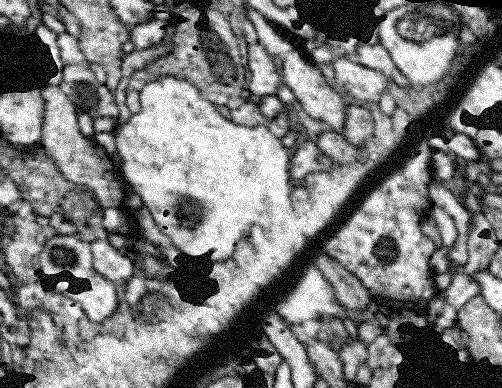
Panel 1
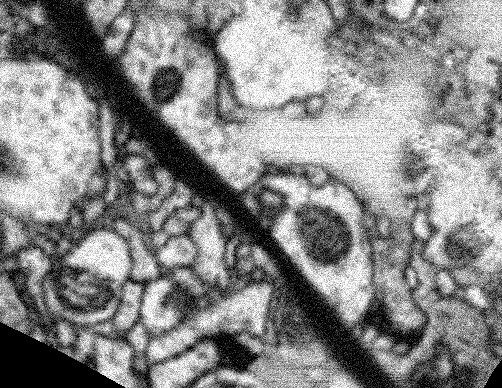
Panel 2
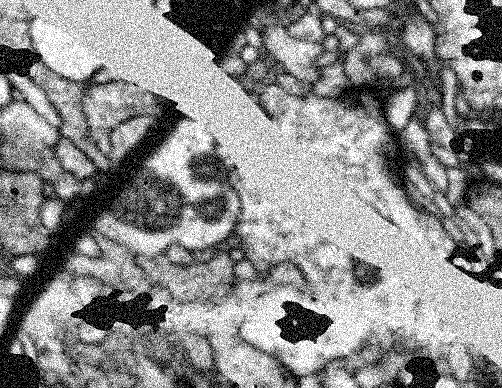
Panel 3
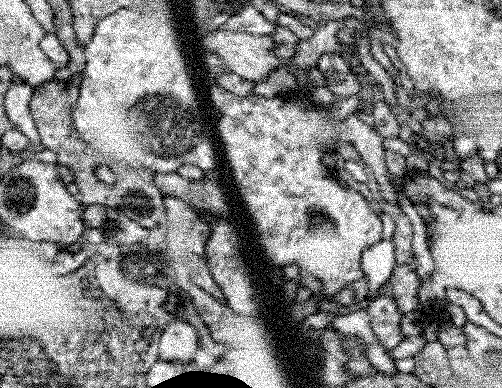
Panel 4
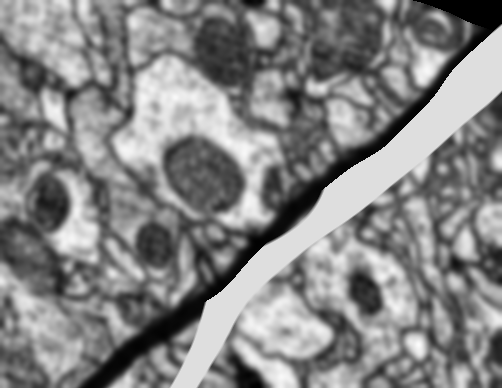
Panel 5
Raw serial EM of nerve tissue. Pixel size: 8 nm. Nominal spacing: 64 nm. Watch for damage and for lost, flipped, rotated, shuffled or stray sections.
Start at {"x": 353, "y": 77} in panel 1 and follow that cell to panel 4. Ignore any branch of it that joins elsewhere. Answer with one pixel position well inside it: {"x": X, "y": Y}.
{"x": 249, "y": 20}

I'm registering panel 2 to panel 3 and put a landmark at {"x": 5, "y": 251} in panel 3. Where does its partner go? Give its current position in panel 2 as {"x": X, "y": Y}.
{"x": 482, "y": 315}

